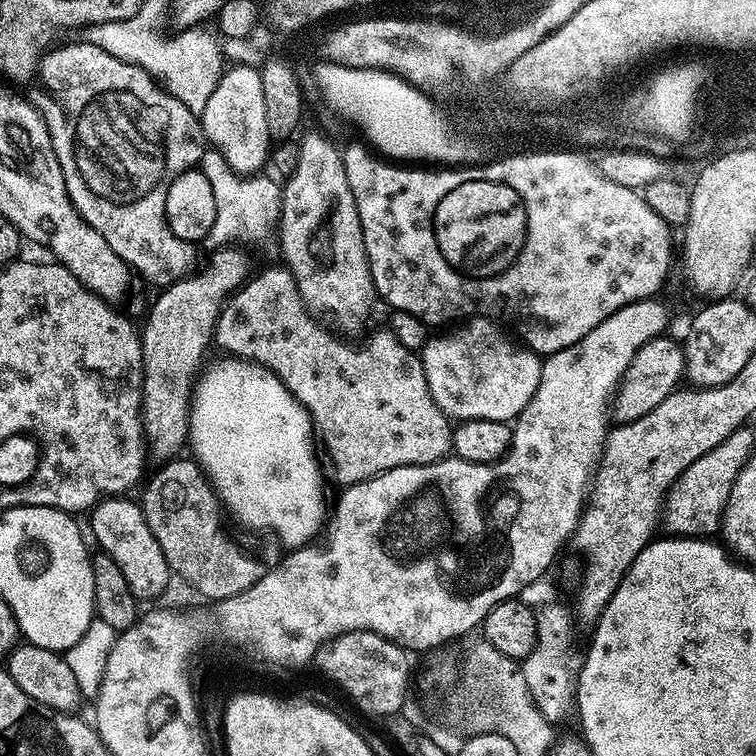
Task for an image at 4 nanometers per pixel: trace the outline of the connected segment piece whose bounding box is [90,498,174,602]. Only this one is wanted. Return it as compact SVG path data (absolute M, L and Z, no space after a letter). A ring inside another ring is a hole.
M104 498L91 509L92 532L96 535L99 551L105 552L114 562L118 562L118 570L122 570L126 578L126 586L136 595L137 601L156 600L174 580L174 573L168 567L166 554L162 554L162 546L158 546L158 538L150 530L144 517L144 509L139 503L128 498Z

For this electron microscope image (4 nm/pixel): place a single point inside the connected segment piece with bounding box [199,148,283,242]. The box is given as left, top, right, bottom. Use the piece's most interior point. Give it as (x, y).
(245, 206)

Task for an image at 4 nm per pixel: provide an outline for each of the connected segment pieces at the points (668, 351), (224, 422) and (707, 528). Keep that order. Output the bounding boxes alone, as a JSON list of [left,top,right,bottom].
[[610,334,684,424],[188,358,326,550],[662,426,753,538]]

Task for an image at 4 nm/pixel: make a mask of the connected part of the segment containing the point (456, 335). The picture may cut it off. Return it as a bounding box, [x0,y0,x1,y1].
[422,318,541,422]

